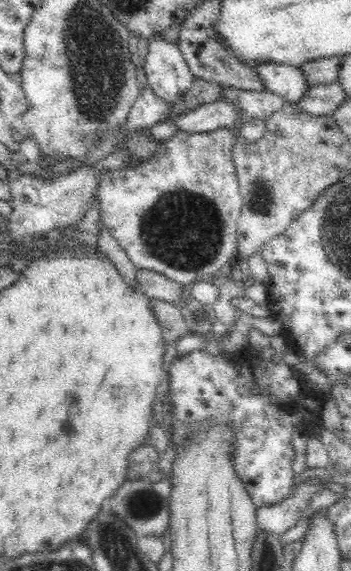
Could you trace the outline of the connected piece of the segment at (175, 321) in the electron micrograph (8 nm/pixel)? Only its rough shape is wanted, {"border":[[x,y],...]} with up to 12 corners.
{"border":[[155,299],[151,308],[166,344],[191,333],[181,306]]}

